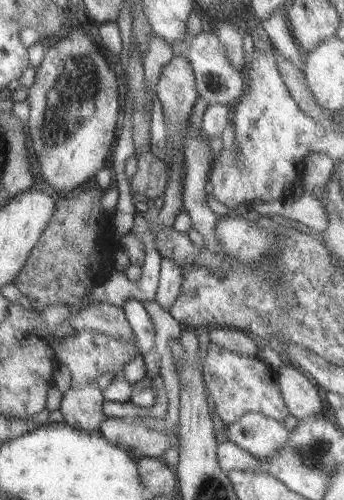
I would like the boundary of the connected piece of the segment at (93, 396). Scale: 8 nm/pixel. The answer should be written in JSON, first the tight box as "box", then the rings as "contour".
{"box":[59,378,107,432],"contour":[[[95,378],[84,384],[73,382],[67,393],[62,394],[59,407],[64,423],[85,432],[100,431],[100,425],[107,417],[102,409],[102,392]]]}

